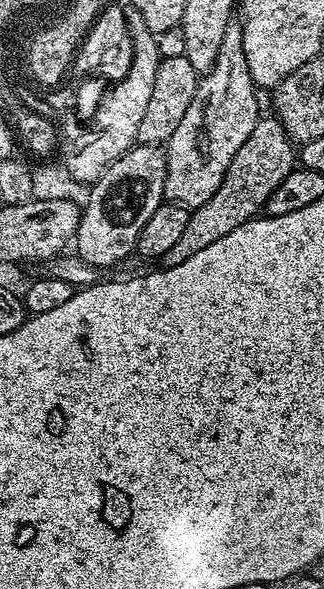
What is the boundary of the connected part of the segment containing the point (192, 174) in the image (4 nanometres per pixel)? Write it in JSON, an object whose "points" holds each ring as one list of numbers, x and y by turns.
{"points":[[231,21,224,29,220,53,216,53,212,69,199,78,192,105,188,105,176,133,172,133,164,145,164,196,169,202,193,209,204,205,204,201,209,201,212,193,220,189,220,181,224,181,224,173,228,173,232,157,236,157,240,145,252,137,252,129,256,129,258,124,257,94,252,73,248,73,248,61,244,61,242,24]]}

